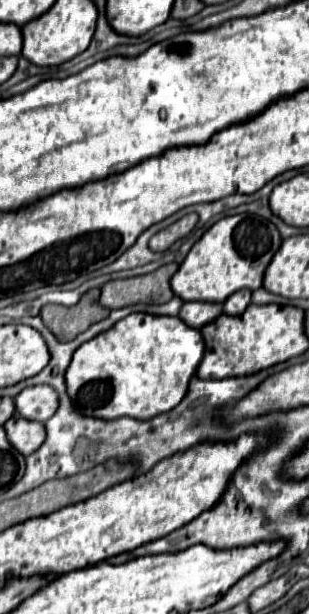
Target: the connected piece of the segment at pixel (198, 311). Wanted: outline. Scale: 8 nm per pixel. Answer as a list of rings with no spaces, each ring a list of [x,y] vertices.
[[[185,302],[179,318],[185,320],[191,328],[203,328],[209,322],[215,322],[223,314],[223,304],[211,304],[211,302]]]

